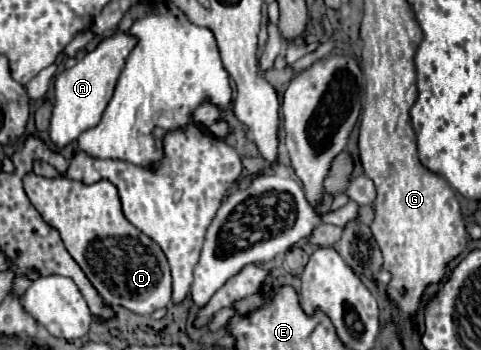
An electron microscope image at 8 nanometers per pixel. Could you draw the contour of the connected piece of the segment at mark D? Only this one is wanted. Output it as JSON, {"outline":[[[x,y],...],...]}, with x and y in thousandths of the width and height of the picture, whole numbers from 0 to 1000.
{"outline":[[[58,494],[50,546],[87,626],[125,666],[141,723],[225,871],[254,871],[279,894],[312,900],[353,866],[358,791],[349,746],[333,700],[258,620],[245,540],[229,517],[208,511],[179,529],[141,506],[100,511]]]}

